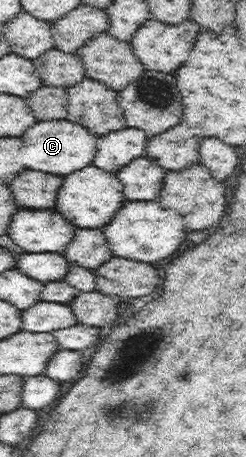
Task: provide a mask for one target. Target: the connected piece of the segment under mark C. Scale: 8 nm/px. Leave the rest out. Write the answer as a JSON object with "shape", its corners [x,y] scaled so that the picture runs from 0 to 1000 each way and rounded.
{"shape":[[[272,260],[150,267],[89,295],[98,361],[114,370],[179,374],[187,381],[252,385],[268,392],[313,374],[378,361],[394,339],[394,313],[394,298],[374,295],[325,271],[293,269]]]}

